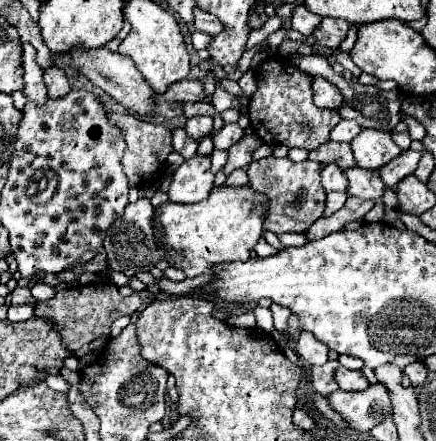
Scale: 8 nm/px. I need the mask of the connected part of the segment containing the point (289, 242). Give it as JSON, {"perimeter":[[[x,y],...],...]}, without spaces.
{"perimeter":[[[292,232],[292,234],[280,234],[278,238],[280,238],[280,242],[282,242],[284,248],[290,248],[290,246],[302,246],[302,244],[308,242],[306,234],[294,234],[294,232]]]}

